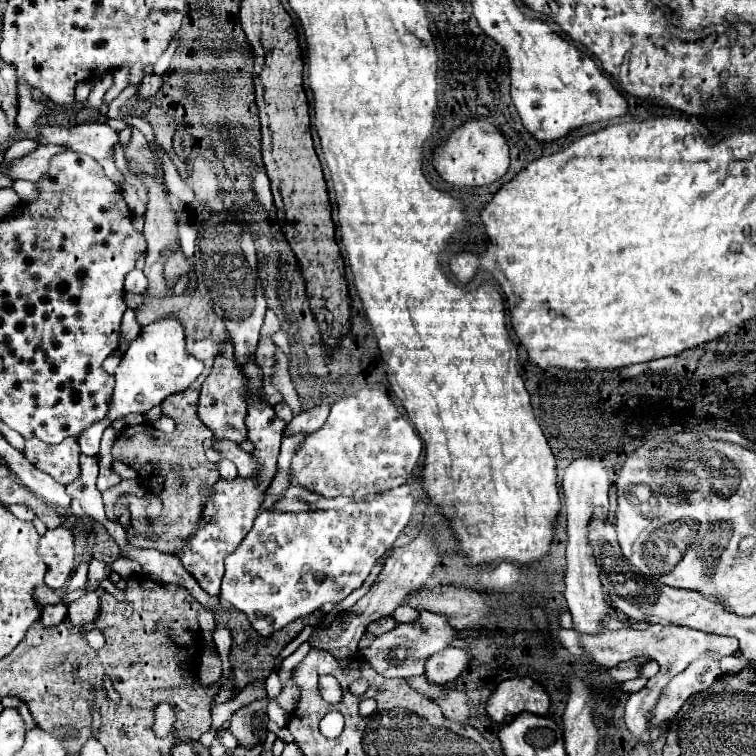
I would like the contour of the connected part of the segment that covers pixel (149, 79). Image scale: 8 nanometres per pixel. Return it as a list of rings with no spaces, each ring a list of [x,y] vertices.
[[[146,75],[146,77],[140,81],[140,85],[138,85],[138,97],[140,97],[140,99],[152,97],[152,95],[160,89],[160,85],[162,85],[162,77],[160,77],[160,75]]]

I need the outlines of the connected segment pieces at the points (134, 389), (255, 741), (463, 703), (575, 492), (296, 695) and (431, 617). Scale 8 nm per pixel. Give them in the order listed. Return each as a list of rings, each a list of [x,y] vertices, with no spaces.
[[[168,315],[160,321],[154,321],[146,327],[142,327],[140,335],[130,343],[128,355],[122,355],[122,361],[114,373],[116,387],[110,403],[110,411],[106,419],[96,421],[86,431],[80,433],[78,445],[84,455],[96,455],[100,451],[100,439],[106,427],[112,425],[112,421],[126,417],[128,413],[146,413],[148,409],[160,405],[168,395],[186,391],[194,379],[204,371],[204,363],[194,359],[186,351],[186,329],[184,325],[174,317]]]
[[[268,697],[258,699],[246,707],[240,707],[230,719],[230,731],[242,747],[256,747],[266,739],[266,705]]]
[[[456,689],[446,691],[444,695],[436,697],[434,701],[440,705],[440,709],[442,709],[442,713],[444,713],[446,719],[468,723],[470,705],[468,705],[468,699],[466,699],[466,695],[462,691],[456,691]]]
[[[576,459],[564,473],[562,489],[564,489],[564,503],[566,503],[566,519],[568,519],[568,549],[566,549],[566,601],[572,613],[574,629],[580,633],[598,633],[602,631],[600,619],[608,613],[608,603],[602,593],[600,571],[594,563],[592,547],[588,543],[588,525],[594,519],[594,511],[600,507],[604,519],[608,517],[608,491],[612,483],[608,479],[608,471],[598,465],[598,461],[590,459]]]
[[[290,675],[290,679],[284,683],[284,687],[282,687],[276,701],[278,701],[280,707],[296,707],[298,699],[300,699],[300,689],[296,687],[296,683],[294,683],[294,679]]]
[[[424,611],[420,613],[420,619],[416,625],[400,625],[384,635],[378,635],[368,647],[360,649],[360,659],[364,659],[368,665],[374,667],[384,677],[414,677],[424,675],[424,663],[430,655],[442,651],[452,641],[458,639],[458,633],[448,627],[448,621],[442,615]]]

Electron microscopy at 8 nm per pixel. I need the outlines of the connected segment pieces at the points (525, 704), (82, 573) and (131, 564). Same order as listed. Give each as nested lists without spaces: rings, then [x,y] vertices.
[[[506,679],[488,697],[486,715],[494,723],[510,723],[518,713],[528,711],[534,715],[546,715],[550,697],[544,687],[532,679]]]
[[[82,561],[80,567],[78,567],[78,569],[74,571],[74,575],[70,577],[70,581],[68,581],[68,585],[66,585],[66,593],[80,589],[86,581],[88,581],[88,565]]]
[[[120,555],[114,563],[112,563],[112,571],[116,571],[120,577],[132,577],[140,573],[140,563],[128,559],[126,555]]]

